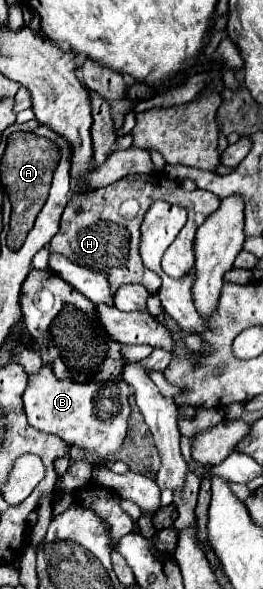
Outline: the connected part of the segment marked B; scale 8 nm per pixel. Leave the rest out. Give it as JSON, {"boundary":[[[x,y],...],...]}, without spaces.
{"boundary":[[[44,364],[40,374],[32,374],[28,378],[28,386],[24,392],[24,408],[26,408],[26,416],[32,428],[46,432],[46,434],[54,434],[72,446],[84,448],[86,454],[98,456],[100,458],[98,466],[102,466],[104,460],[110,460],[112,454],[122,446],[122,440],[128,430],[128,416],[130,416],[128,384],[122,378],[118,378],[118,382],[86,382],[86,384],[60,380],[54,376],[50,364]]]}

